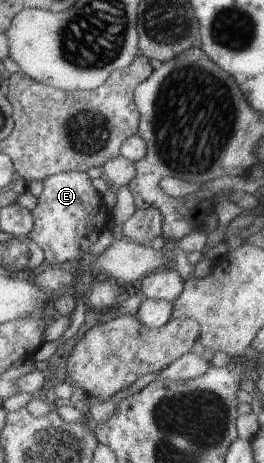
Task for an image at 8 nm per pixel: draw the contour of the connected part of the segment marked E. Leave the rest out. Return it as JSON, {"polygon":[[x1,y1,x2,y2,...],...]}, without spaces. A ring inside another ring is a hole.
{"polygon":[[66,171,49,176,43,181,44,189,33,209,33,227,27,234,44,252,52,266,75,266,84,258,80,240,90,232,102,232,113,217,103,197,92,185,88,173]]}

